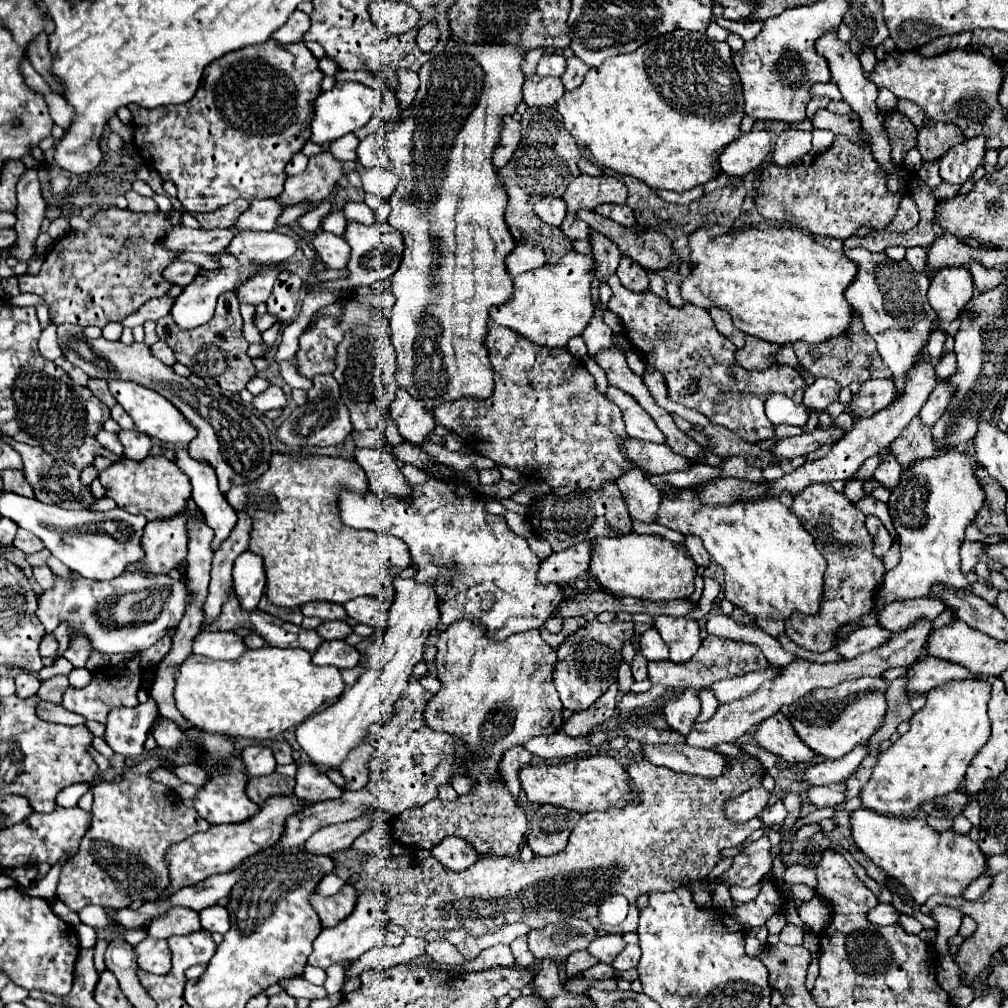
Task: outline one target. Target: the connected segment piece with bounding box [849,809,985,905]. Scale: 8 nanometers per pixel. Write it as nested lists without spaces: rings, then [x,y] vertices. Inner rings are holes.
[[[857,809],[851,813],[849,825],[855,845],[887,875],[903,883],[917,905],[923,905],[935,893],[961,895],[985,871],[985,855],[969,835],[957,835],[951,829],[939,833],[923,819],[887,817],[869,809]]]

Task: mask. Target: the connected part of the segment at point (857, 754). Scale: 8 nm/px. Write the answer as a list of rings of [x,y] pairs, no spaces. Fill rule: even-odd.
[[[863,743],[861,747],[855,747],[849,751],[849,755],[843,755],[835,761],[823,761],[813,767],[809,767],[803,775],[803,781],[807,785],[831,785],[831,783],[843,783],[869,755],[869,745]]]

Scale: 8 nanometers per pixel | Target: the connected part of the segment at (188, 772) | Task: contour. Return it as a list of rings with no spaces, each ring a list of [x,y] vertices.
[[[193,763],[173,767],[171,773],[173,773],[177,779],[181,779],[183,783],[191,783],[191,785],[195,785],[195,787],[201,787],[203,781],[207,779],[207,773],[205,773],[203,769],[199,769],[199,767],[195,767]]]

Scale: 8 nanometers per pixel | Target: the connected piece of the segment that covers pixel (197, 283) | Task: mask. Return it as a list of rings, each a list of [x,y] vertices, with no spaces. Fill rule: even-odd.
[[[221,251],[219,255],[215,255],[215,259],[221,261],[221,271],[201,271],[201,275],[185,287],[185,291],[177,297],[173,309],[171,309],[171,317],[173,321],[181,327],[181,329],[193,329],[199,325],[205,325],[211,317],[213,317],[213,309],[217,303],[217,297],[223,291],[233,291],[237,285],[241,285],[243,281],[247,281],[253,273],[257,273],[257,269],[263,269],[263,265],[241,265],[233,255],[225,251]]]

